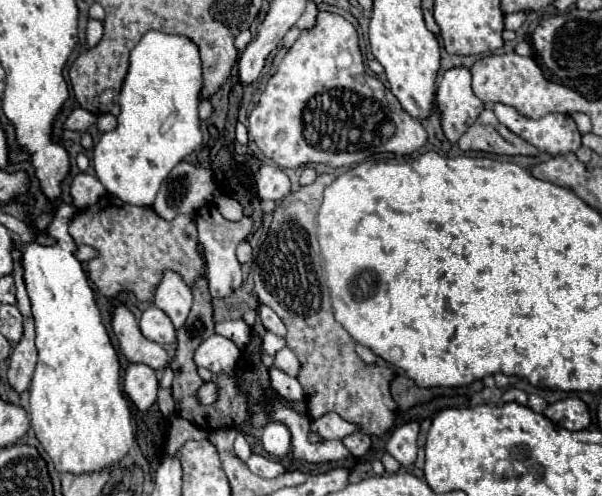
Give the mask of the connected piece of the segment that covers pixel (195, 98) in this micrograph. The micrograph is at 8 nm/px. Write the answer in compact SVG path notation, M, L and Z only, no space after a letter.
M149 31L131 51L131 65L125 77L121 95L119 95L119 125L117 129L103 133L99 143L93 149L93 167L97 179L103 187L119 197L121 201L137 207L151 207L159 185L169 175L169 171L185 159L185 155L193 153L201 145L201 129L199 129L199 91L201 91L201 59L195 43L181 35L167 35L161 31Z

